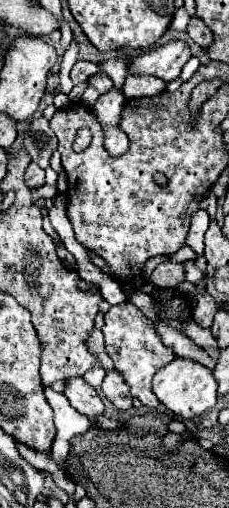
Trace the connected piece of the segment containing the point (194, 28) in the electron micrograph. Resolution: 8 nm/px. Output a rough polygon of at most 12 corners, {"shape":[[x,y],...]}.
{"shape":[[190,18],[186,32],[198,46],[212,40],[210,28],[202,20]]}

